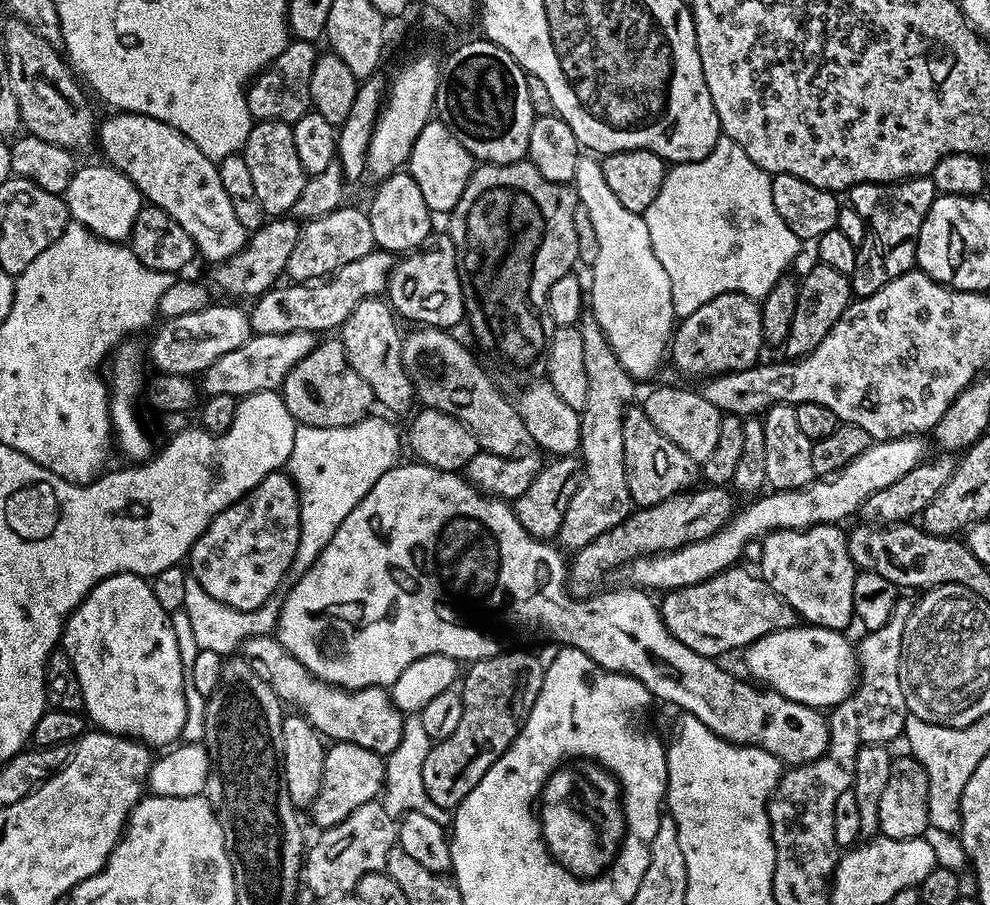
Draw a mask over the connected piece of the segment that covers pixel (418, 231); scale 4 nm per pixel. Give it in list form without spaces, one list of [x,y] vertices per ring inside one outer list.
[[[401,170],[383,177],[377,184],[380,185],[377,186],[372,201],[366,204],[370,227],[374,229],[376,248],[393,254],[415,252],[434,232],[434,213],[426,206],[426,198],[422,198],[418,182],[414,182],[411,172]]]

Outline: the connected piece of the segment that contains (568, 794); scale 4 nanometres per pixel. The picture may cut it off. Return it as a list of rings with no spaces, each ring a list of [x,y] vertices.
[[[556,762],[548,772],[544,774],[544,780],[539,781],[540,788],[536,789],[536,796],[532,796],[528,803],[530,822],[540,822],[541,836],[548,847],[548,851],[563,867],[577,879],[587,879],[590,882],[604,880],[608,872],[616,866],[616,860],[620,860],[620,854],[610,854],[610,848],[614,844],[614,834],[608,834],[608,846],[606,852],[600,850],[596,842],[594,828],[576,814],[574,810],[574,796],[584,796],[580,780],[572,774],[572,766],[566,762]]]

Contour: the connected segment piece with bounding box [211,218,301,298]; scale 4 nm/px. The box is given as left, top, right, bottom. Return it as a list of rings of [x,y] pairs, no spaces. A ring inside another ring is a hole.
[[[292,218],[269,219],[261,228],[255,229],[249,235],[244,249],[211,269],[213,280],[211,283],[232,296],[249,296],[249,298],[260,296],[287,273],[290,253],[298,242],[300,229],[301,225]]]

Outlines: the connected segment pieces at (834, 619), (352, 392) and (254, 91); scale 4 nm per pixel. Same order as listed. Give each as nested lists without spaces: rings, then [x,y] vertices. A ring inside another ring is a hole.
[[[817,526],[814,528],[779,528],[763,537],[764,562],[762,578],[771,584],[774,591],[789,604],[797,614],[804,616],[809,625],[826,626],[835,632],[844,632],[844,624],[853,623],[852,610],[852,577],[854,565],[850,554],[846,551],[846,532],[840,526]]]
[[[324,338],[294,365],[284,376],[282,395],[286,410],[295,418],[297,425],[337,428],[350,426],[364,419],[373,411],[374,401],[370,386],[350,366],[346,350],[339,338]]]
[[[293,39],[285,43],[282,54],[278,54],[272,60],[272,63],[264,69],[263,72],[257,72],[253,75],[250,83],[247,85],[248,109],[252,115],[253,121],[258,120],[281,120],[287,124],[295,124],[298,118],[302,118],[312,108],[312,99],[310,98],[310,74],[314,72],[316,57],[318,55],[317,45],[310,40]]]

